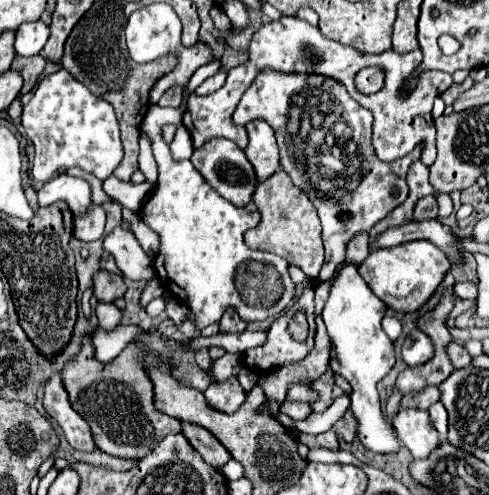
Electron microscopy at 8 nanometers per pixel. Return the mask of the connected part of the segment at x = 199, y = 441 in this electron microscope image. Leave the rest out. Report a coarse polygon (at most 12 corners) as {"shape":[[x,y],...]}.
{"shape":[[182,424],[192,448],[214,468],[230,460],[221,442],[198,424]]}

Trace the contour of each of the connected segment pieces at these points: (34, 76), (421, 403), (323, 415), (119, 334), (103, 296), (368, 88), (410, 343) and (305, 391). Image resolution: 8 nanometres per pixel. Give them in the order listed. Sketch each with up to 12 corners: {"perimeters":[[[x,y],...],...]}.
{"perimeters":[[[16,56],[12,70],[24,78],[22,94],[30,92],[46,66],[44,56]],[[438,386],[402,398],[402,408],[428,410],[440,400]],[[344,394],[334,404],[304,420],[292,420],[296,432],[322,434],[350,406]],[[138,326],[94,328],[92,344],[102,364],[112,362],[128,342],[144,333]],[[100,270],[94,276],[94,296],[114,302],[124,296],[120,274]],[[364,68],[354,80],[358,92],[372,94],[384,84],[380,68]],[[412,330],[402,346],[408,366],[418,366],[432,356],[426,334]],[[306,384],[288,390],[286,400],[314,402],[318,396]]]}

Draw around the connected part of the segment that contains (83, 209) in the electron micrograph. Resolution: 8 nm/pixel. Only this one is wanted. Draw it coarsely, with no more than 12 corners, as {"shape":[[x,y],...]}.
{"shape":[[68,174],[38,188],[38,204],[66,202],[76,218],[92,206],[90,184]]}

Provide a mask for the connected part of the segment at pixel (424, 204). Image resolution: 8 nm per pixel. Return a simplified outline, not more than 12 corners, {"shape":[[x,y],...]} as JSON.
{"shape":[[426,196],[414,206],[414,220],[432,220],[438,214],[434,196]]}

